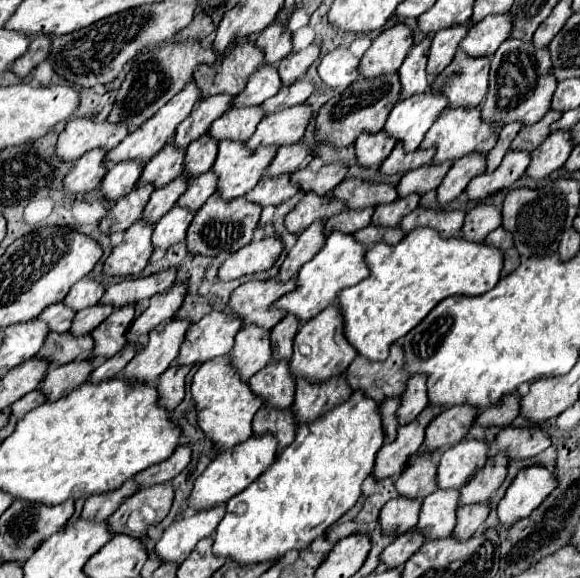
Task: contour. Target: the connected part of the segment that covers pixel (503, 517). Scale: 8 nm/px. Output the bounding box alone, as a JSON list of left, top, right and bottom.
[498,464,558,524]

